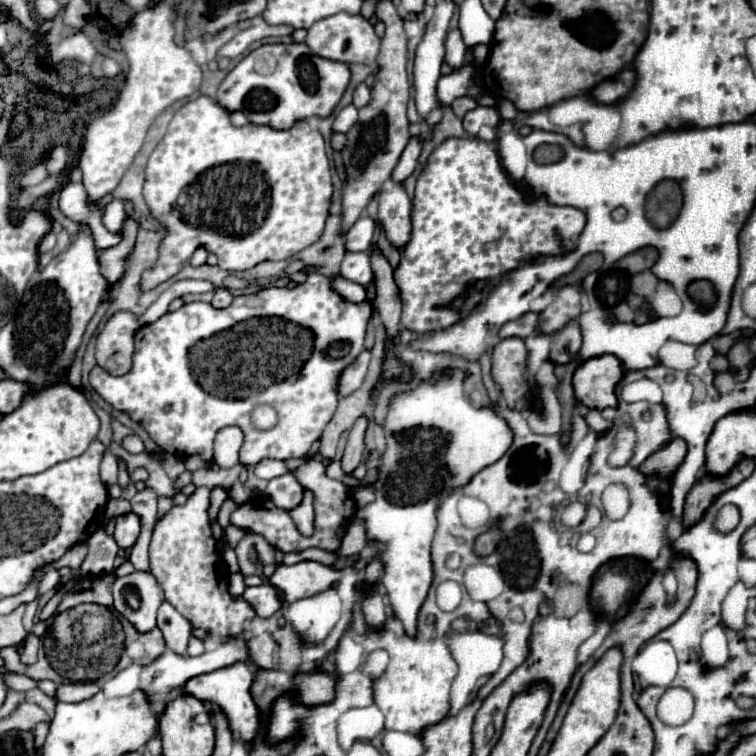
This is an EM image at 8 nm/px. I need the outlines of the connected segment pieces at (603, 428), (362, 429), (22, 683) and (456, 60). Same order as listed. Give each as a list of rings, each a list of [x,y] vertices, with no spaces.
[[[589,410],[589,414],[587,414],[585,420],[587,420],[587,426],[589,426],[595,434],[599,434],[599,436],[607,434],[607,432],[613,428],[613,422],[607,420],[607,418],[603,418],[599,410]]]
[[[361,416],[349,432],[349,440],[347,440],[347,446],[345,446],[345,452],[343,452],[343,460],[341,460],[341,466],[347,474],[351,474],[363,462],[367,426],[369,426],[369,418]]]
[[[7,674],[5,680],[7,680],[7,686],[13,688],[13,690],[33,690],[33,688],[37,688],[37,680],[21,676],[21,674]]]
[[[453,30],[453,32],[447,34],[445,49],[445,62],[451,68],[459,68],[459,64],[463,64],[463,52],[467,50],[467,46],[461,40],[461,32],[459,30]]]

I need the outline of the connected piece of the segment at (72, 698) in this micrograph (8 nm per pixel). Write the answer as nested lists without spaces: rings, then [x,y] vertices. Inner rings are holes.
[[[73,682],[73,684],[59,684],[57,688],[57,700],[61,702],[83,702],[99,692],[99,686],[95,682]]]

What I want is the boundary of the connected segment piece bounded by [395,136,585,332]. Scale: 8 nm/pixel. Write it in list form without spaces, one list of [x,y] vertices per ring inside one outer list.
[[[471,136],[451,138],[429,156],[429,164],[417,180],[411,224],[411,240],[401,252],[403,260],[395,270],[395,282],[399,286],[403,302],[403,328],[413,332],[439,332],[459,322],[479,300],[487,296],[487,292],[473,290],[461,312],[453,312],[451,308],[439,310],[439,306],[447,306],[455,296],[465,292],[465,286],[469,282],[507,274],[517,268],[521,260],[529,260],[533,256],[559,254],[573,248],[575,236],[579,236],[579,232],[583,230],[585,214],[571,206],[551,206],[545,200],[527,200],[505,174],[495,144]]]

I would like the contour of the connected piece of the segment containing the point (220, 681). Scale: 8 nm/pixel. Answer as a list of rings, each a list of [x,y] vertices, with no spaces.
[[[233,664],[231,668],[221,668],[215,672],[207,672],[201,676],[193,676],[185,682],[185,686],[181,688],[183,694],[195,696],[197,700],[211,704],[213,708],[219,708],[227,722],[229,722],[229,730],[235,734],[239,734],[243,746],[251,746],[253,740],[259,734],[259,726],[261,726],[261,712],[259,706],[255,704],[253,696],[251,696],[251,684],[253,684],[253,670],[249,668],[249,664]]]

